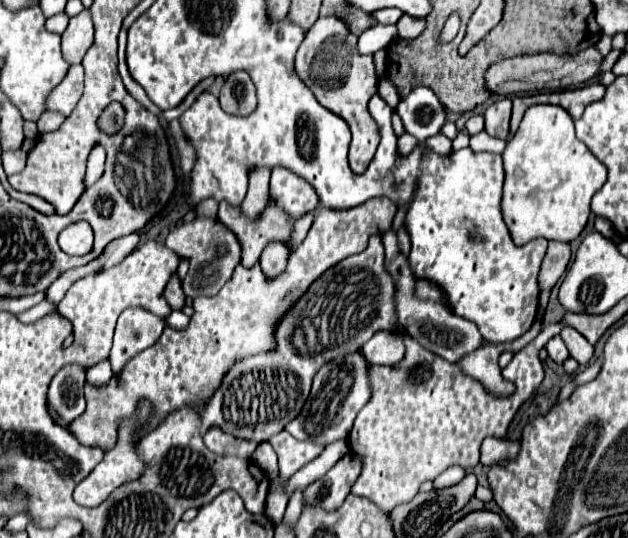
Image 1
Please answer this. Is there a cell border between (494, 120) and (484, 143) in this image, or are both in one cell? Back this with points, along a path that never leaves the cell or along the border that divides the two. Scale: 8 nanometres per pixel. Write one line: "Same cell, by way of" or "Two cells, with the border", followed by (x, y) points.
Two cells, with the border (484, 131), (493, 138), (507, 140)

